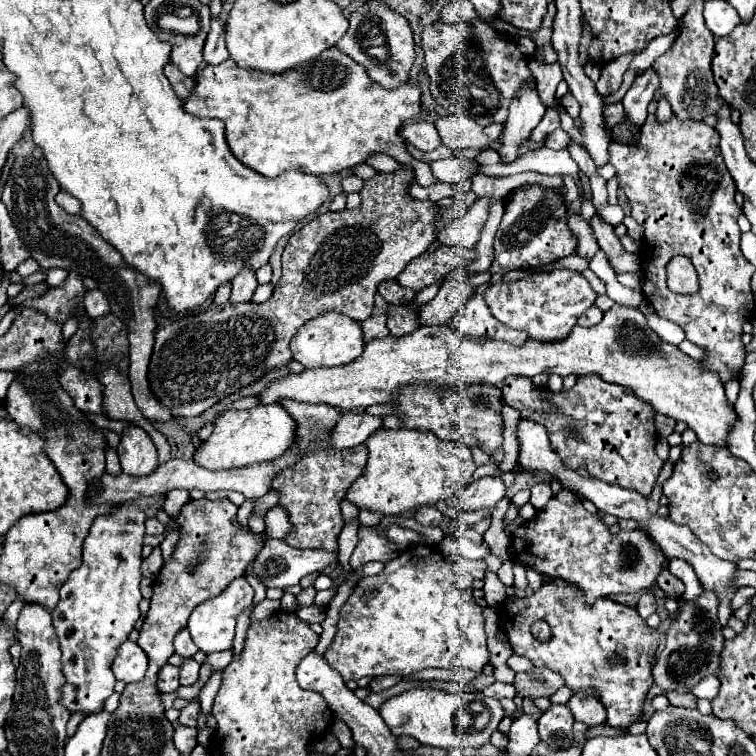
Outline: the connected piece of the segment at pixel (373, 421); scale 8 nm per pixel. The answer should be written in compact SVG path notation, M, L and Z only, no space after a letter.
M341 411L335 427L329 435L329 447L333 449L351 449L361 445L373 431L381 427L381 417L373 415L357 415L351 411Z

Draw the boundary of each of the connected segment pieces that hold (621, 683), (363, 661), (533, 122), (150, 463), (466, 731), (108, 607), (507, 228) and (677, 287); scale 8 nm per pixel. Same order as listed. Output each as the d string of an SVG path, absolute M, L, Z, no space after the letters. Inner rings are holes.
M549 579L541 585L541 589L533 591L531 597L513 597L513 599L507 597L501 605L499 621L501 621L501 631L507 635L511 647L517 655L527 657L529 661L533 661L535 667L547 667L547 669L559 673L565 679L565 685L575 693L595 687L599 693L597 699L607 709L607 725L629 727L633 721L637 721L641 717L645 693L653 685L651 667L655 663L659 631L649 627L641 619L637 609L615 603L613 599L597 599L593 605L587 605L587 603L583 603L583 591L579 591L577 587L571 587L569 583L563 583L563 579ZM537 619L549 623L549 627L551 627L549 641L539 641L531 635L529 627Z
M415 545L389 561L379 575L363 577L355 587L349 601L341 607L341 619L337 635L325 651L327 663L341 673L345 681L361 677L381 675L411 675L427 667L457 669L467 667L477 673L487 665L487 635L483 629L481 607L473 603L473 581L483 579L487 563L483 559L473 561L449 561L431 545ZM365 593L373 593L365 599Z
M523 87L509 105L509 117L501 133L501 147L497 149L501 163L513 163L519 157L519 147L529 139L543 115L545 107L541 105L537 91Z
M131 425L123 433L117 453L119 453L121 469L125 475L147 477L147 475L151 475L151 471L155 471L159 467L157 449L155 449L151 437L135 425Z
M409 689L385 701L379 707L379 713L395 737L409 735L409 737L415 737L421 745L431 745L431 747L441 747L441 749L451 749L451 747L479 749L491 739L501 719L505 717L505 711L499 699L495 697L485 697L483 693L459 693L457 695L457 693L447 693L447 691L437 691L437 689Z
M119 505L111 515L99 515L83 543L83 563L59 589L59 603L53 609L53 625L63 651L65 685L59 689L59 705L69 713L97 715L105 699L113 693L115 675L111 663L117 647L127 641L139 619L141 581L141 539L145 535L145 515L135 505Z
M523 185L515 189L507 201L503 221L495 237L495 259L491 273L509 273L521 267L549 265L575 251L575 237L567 227L565 203L549 189L539 185Z
M675 257L667 265L667 287L673 293L685 293L693 295L699 291L699 275L695 267L691 267L691 259L687 257Z

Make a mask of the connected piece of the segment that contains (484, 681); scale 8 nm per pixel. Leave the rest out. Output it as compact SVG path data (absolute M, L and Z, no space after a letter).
M477 675L475 679L467 681L465 685L471 689L471 691L483 691L485 687L489 687L491 683L495 683L495 677L487 677L487 675Z

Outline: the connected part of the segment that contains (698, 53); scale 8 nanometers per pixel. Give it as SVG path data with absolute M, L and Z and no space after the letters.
M701 1L691 5L687 15L683 17L683 25L685 25L685 29L681 31L681 35L677 37L673 47L653 63L653 67L661 75L661 89L657 91L655 99L665 95L673 107L673 113L679 119L701 121L705 115L715 113L719 109L719 101L721 101L719 93L717 93L717 85L713 81L713 73L711 73L711 57L713 57L715 39L711 35L711 31L707 31L707 27L705 27Z

